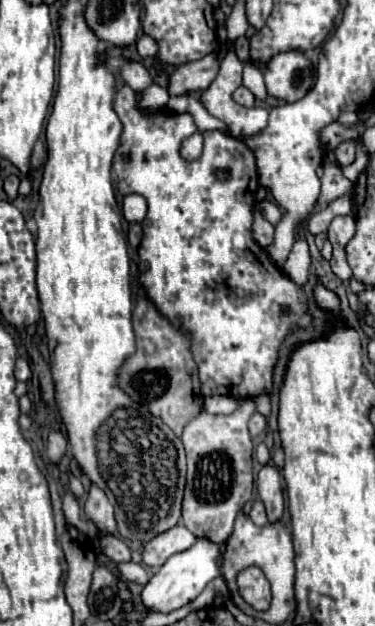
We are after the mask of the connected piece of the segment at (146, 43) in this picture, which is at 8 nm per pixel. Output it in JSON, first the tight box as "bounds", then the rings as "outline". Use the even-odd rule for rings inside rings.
{"bounds":[137,36,157,58],"outline":[[[141,36],[141,38],[137,40],[137,50],[139,50],[141,58],[153,58],[153,56],[157,54],[157,44],[155,44],[153,38]]]}

